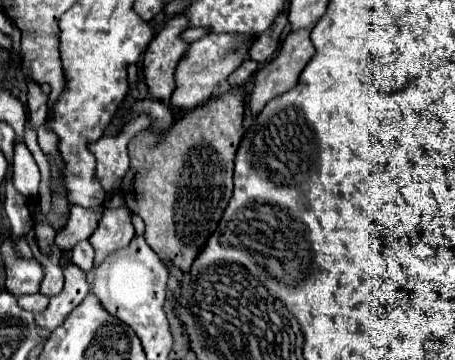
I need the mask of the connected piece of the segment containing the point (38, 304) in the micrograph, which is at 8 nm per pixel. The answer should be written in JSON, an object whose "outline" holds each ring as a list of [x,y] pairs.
{"outline":[[[26,294],[26,296],[18,298],[18,306],[26,308],[30,312],[44,312],[46,304],[48,304],[48,298],[42,294]]]}

